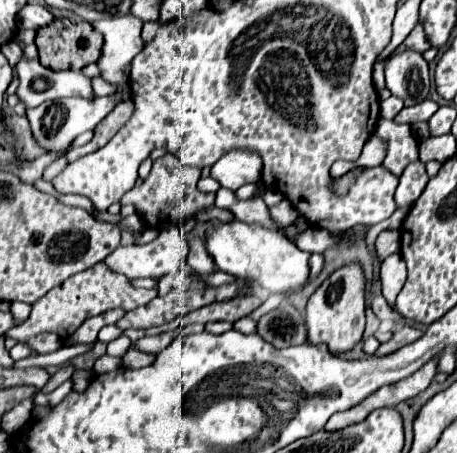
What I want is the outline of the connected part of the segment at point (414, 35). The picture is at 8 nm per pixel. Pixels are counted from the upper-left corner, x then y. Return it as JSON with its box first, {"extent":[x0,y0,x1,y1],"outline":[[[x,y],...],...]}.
{"extent":[399,22,431,52],"outline":[[[421,22],[413,28],[413,32],[407,36],[407,40],[399,48],[415,48],[417,52],[425,52],[425,50],[431,48],[431,44],[427,42],[427,36],[423,32],[423,24]]]}

